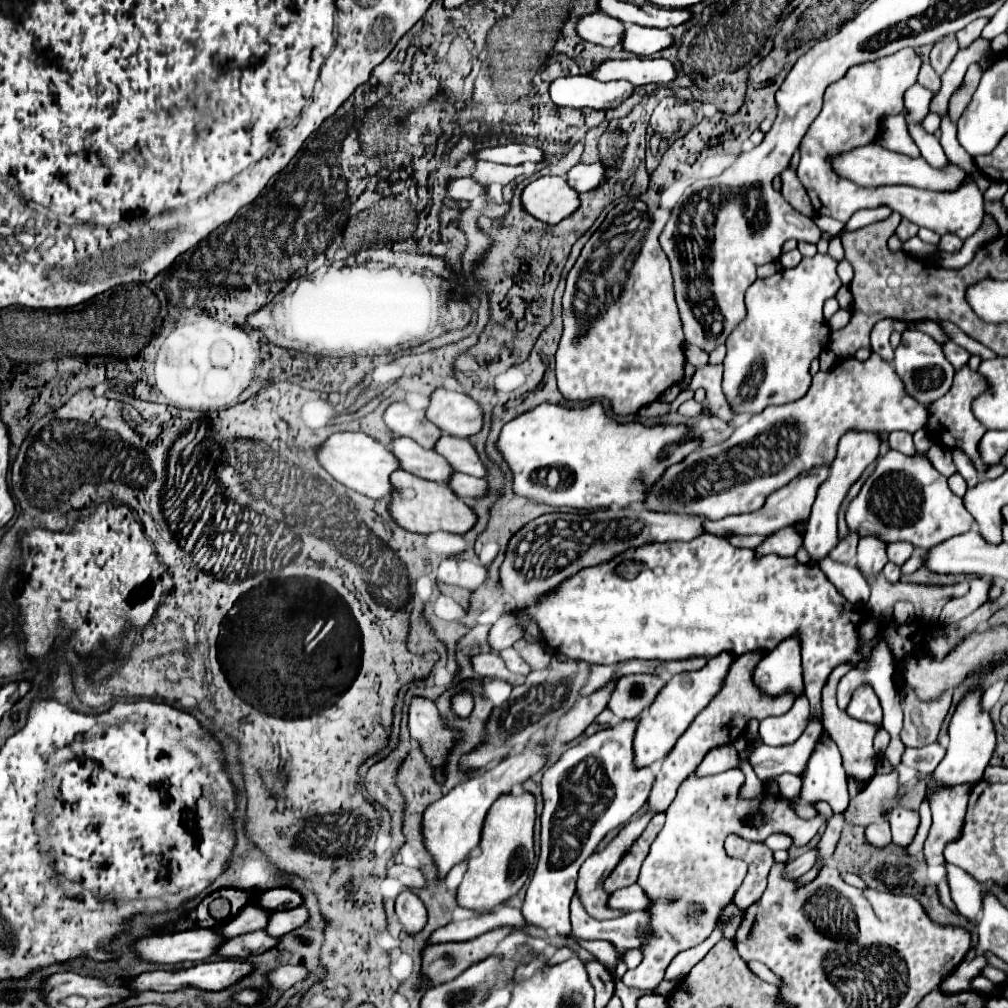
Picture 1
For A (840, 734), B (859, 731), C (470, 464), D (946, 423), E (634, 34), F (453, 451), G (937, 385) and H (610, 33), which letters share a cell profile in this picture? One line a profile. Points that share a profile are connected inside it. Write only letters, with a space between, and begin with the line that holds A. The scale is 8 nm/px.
A B
C F
D
E
G
H

